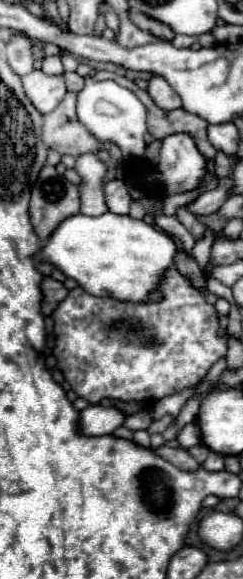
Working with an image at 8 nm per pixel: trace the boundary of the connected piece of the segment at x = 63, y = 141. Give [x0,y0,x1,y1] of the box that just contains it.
[43,93,101,155]

